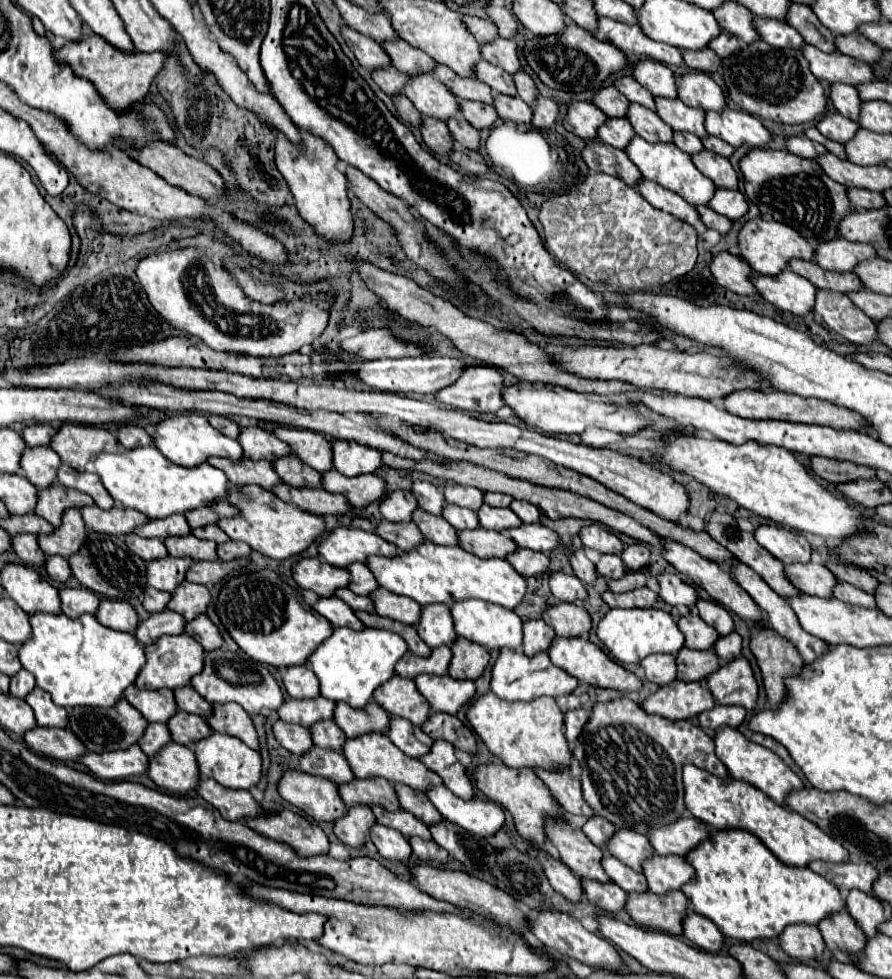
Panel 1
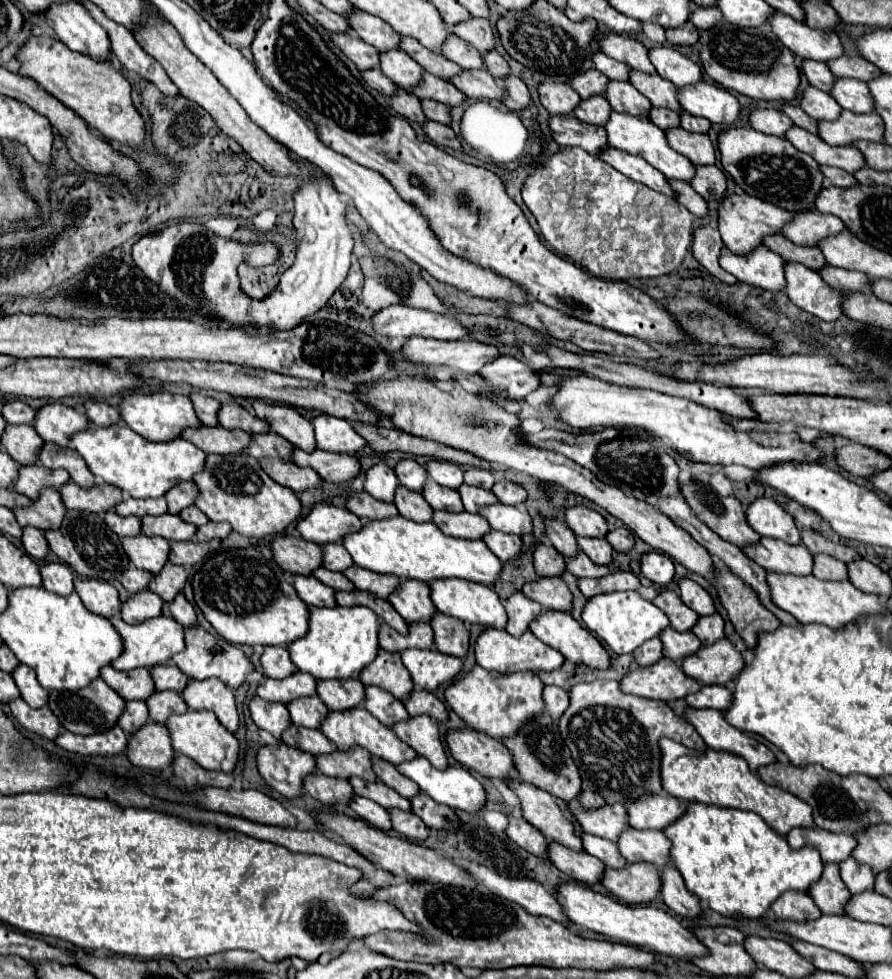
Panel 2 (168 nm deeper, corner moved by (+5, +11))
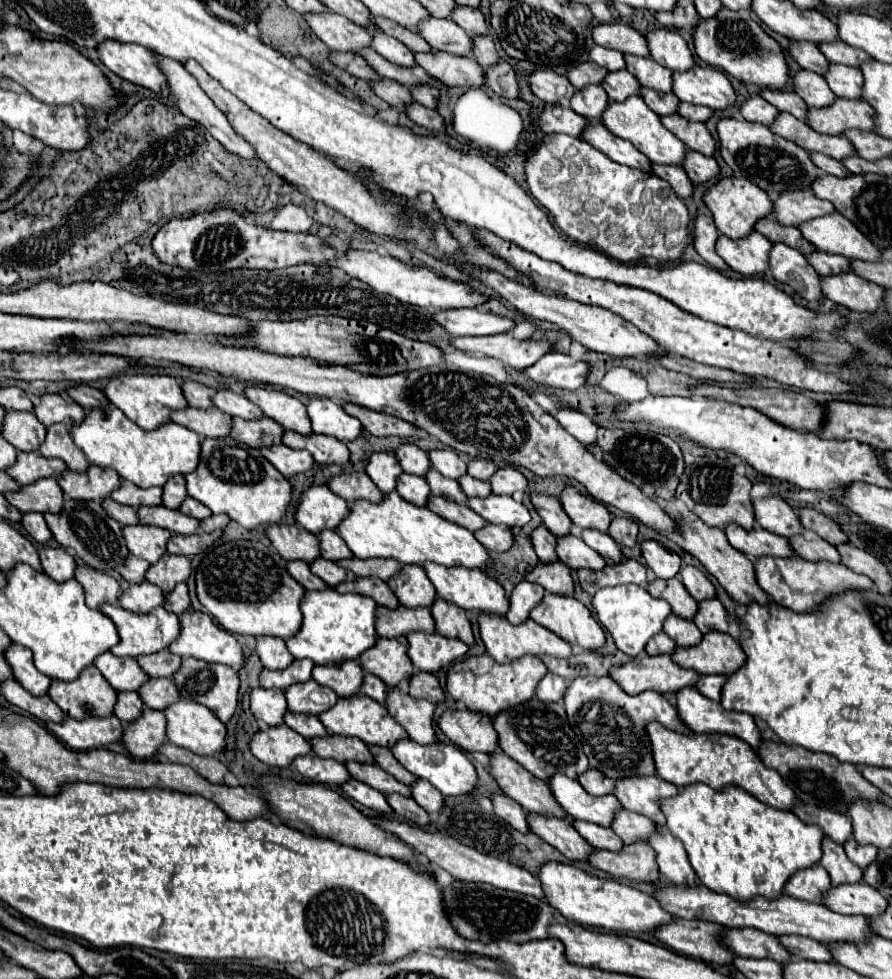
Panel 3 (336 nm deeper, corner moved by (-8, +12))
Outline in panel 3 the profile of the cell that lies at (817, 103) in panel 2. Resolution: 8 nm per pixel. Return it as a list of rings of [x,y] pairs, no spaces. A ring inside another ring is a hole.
[[[806,69],[796,71],[792,85],[794,85],[794,93],[802,97],[810,107],[826,107],[836,99],[836,95],[826,85],[824,77],[814,71],[806,71]]]

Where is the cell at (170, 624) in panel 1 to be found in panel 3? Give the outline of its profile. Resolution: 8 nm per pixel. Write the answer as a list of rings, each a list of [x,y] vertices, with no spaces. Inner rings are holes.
[[[142,581],[140,585],[132,585],[128,587],[120,597],[118,597],[118,605],[122,609],[134,611],[134,613],[148,613],[150,609],[158,607],[164,603],[164,593],[162,589],[158,589],[156,585]]]

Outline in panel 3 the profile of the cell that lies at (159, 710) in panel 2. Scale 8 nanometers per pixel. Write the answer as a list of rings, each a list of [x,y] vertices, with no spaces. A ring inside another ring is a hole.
[[[150,677],[150,681],[138,689],[138,695],[146,707],[158,711],[164,711],[166,705],[172,705],[180,699],[178,689],[174,689],[174,681],[170,681],[170,677]]]

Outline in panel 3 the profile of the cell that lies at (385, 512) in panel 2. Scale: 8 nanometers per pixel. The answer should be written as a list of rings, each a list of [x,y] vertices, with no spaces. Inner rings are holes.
[[[364,471],[330,477],[330,479],[328,479],[328,487],[330,487],[338,497],[346,499],[348,503],[352,503],[352,501],[356,501],[356,499],[368,499],[368,501],[378,503],[378,501],[382,501],[382,497],[384,497]]]

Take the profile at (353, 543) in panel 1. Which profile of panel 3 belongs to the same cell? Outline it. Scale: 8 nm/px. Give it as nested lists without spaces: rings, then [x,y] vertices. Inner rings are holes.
[[[310,485],[302,491],[294,517],[310,533],[320,533],[322,529],[336,529],[346,513],[348,503],[342,497],[334,495],[326,485]]]

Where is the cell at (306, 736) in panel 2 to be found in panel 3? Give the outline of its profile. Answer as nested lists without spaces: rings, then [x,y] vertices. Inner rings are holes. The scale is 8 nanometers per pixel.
[[[286,711],[284,723],[286,723],[288,727],[292,727],[294,731],[298,731],[298,733],[300,733],[302,737],[306,737],[306,739],[324,737],[324,735],[326,735],[326,727],[318,721],[316,715],[304,715],[304,713]]]

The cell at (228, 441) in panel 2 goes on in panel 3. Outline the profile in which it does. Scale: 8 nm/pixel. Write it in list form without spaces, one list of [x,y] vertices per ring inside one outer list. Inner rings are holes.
[[[176,409],[170,413],[170,419],[178,425],[188,427],[190,431],[198,433],[200,437],[224,437],[230,433],[230,415],[212,409]]]

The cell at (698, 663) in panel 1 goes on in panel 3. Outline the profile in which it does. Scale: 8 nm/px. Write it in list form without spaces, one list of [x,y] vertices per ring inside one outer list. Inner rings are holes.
[[[670,613],[670,617],[666,617],[662,631],[668,637],[672,637],[678,647],[692,647],[692,645],[698,645],[702,641],[702,633],[694,625],[694,621],[682,619],[674,613]]]

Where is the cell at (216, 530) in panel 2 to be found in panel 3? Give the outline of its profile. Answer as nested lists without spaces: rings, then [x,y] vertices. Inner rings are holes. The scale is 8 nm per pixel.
[[[220,513],[220,515],[210,515],[210,517],[206,517],[204,521],[200,521],[200,529],[204,531],[204,533],[212,533],[214,529],[224,529],[226,525],[228,525],[228,517],[224,515],[224,513]]]

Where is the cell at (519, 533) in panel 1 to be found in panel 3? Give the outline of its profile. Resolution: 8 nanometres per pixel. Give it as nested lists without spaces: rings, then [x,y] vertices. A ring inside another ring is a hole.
[[[490,493],[488,497],[470,497],[468,507],[480,517],[484,517],[488,523],[502,523],[514,527],[526,525],[526,521],[530,521],[528,509],[508,495]]]

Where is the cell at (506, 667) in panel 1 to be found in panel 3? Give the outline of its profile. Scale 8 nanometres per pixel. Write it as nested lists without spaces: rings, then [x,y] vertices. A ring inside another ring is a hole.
[[[482,613],[478,617],[478,627],[480,627],[480,637],[486,645],[486,651],[498,661],[498,663],[506,663],[506,661],[514,661],[522,655],[554,655],[558,659],[566,659],[572,655],[570,643],[566,643],[562,637],[558,637],[556,633],[552,633],[550,629],[538,625],[536,621],[528,619],[520,625],[512,625],[506,617],[502,615],[486,615]]]

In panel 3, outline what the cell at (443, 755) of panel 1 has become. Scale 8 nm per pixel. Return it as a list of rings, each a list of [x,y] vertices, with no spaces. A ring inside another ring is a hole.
[[[388,687],[384,705],[388,713],[406,729],[410,739],[422,745],[430,745],[436,741],[436,733],[432,729],[432,719],[434,719],[432,701],[414,699],[408,693],[404,693],[400,687]]]

